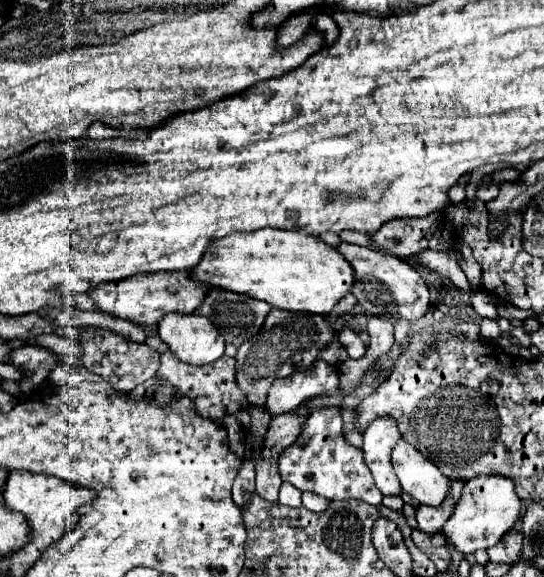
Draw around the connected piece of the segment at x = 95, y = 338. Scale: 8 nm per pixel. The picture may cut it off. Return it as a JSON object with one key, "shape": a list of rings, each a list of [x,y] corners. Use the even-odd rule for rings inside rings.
{"shape":[[[82,328],[82,358],[80,362],[90,370],[100,374],[106,382],[114,384],[114,388],[126,388],[126,392],[134,390],[138,384],[152,380],[158,372],[160,354],[148,344],[130,344],[130,340],[122,340],[122,336],[114,336],[114,332],[90,332],[90,328]]]}

